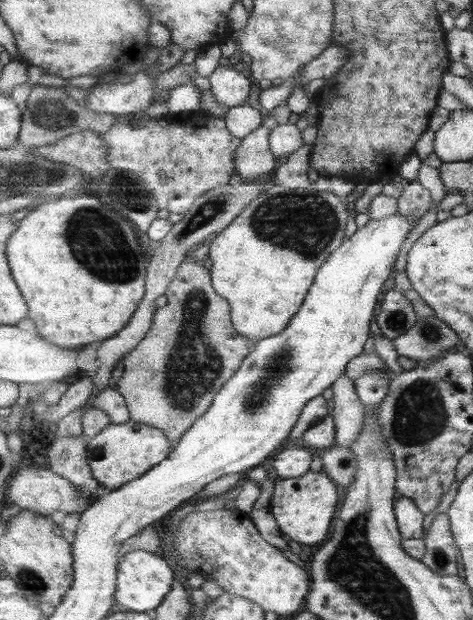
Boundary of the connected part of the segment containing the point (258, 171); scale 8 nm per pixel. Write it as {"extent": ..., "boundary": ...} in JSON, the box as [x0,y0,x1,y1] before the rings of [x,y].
{"extent":[236,123,280,181],"boundary":[[[271,123],[266,124],[243,138],[243,144],[236,152],[237,173],[245,181],[264,177],[280,165],[279,159],[271,148],[272,126]]]}

